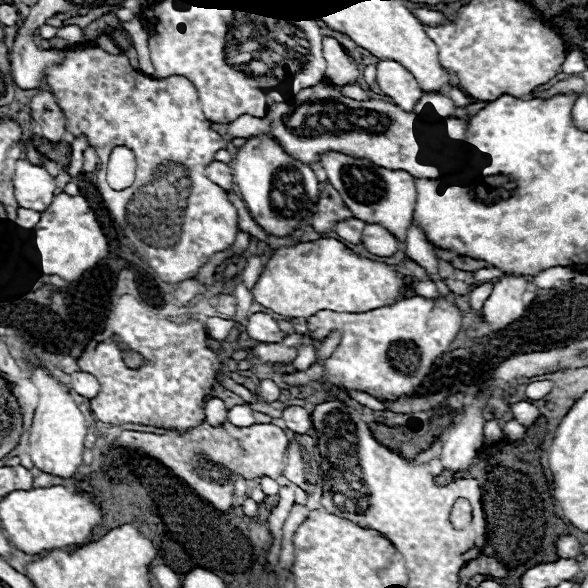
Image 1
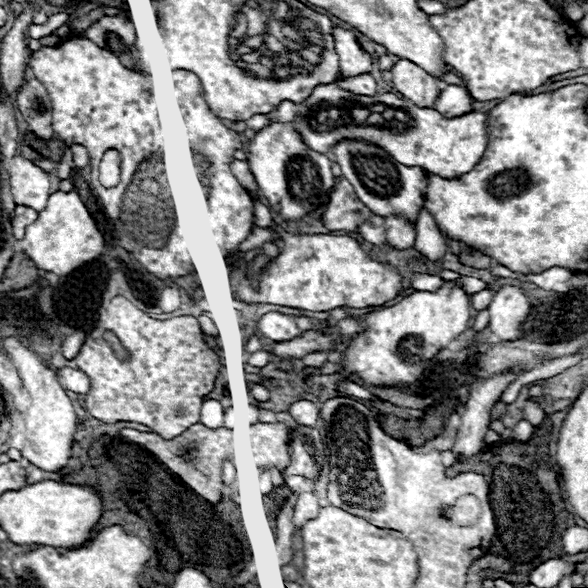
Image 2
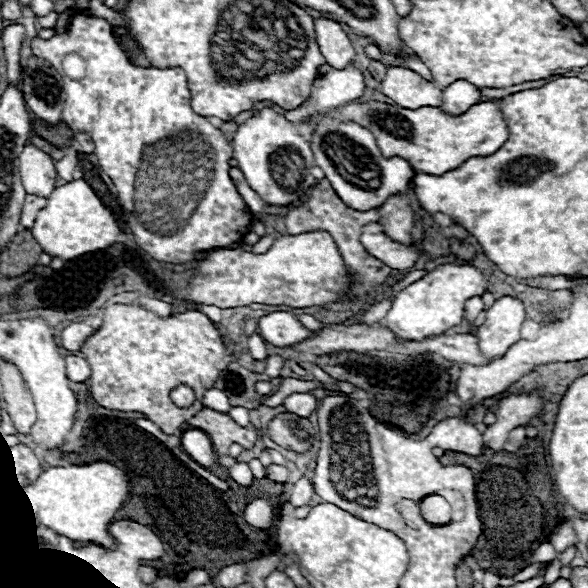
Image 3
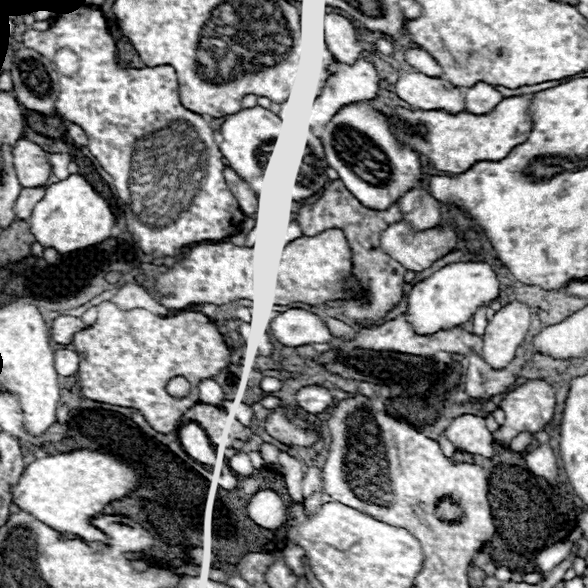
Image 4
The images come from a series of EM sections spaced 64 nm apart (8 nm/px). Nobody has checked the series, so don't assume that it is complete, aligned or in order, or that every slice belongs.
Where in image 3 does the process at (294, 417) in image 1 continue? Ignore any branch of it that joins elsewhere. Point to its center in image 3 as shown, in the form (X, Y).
(304, 404)

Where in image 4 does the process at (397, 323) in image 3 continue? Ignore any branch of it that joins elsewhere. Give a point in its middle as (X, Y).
(451, 296)

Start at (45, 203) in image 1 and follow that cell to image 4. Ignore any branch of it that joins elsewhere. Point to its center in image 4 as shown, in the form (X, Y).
(32, 165)

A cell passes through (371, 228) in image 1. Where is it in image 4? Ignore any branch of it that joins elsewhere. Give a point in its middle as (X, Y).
(424, 212)

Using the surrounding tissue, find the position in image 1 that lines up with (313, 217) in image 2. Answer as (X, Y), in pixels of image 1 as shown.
(296, 221)

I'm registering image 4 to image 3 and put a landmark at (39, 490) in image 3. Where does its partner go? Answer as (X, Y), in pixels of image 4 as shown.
(21, 487)

